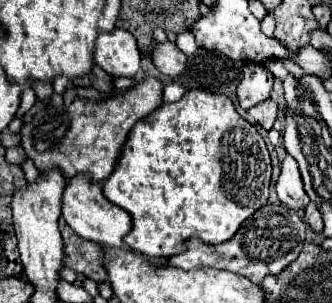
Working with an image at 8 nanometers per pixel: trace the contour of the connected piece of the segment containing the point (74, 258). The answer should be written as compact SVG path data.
M59 220L59 230L65 246L65 266L75 270L77 274L83 274L85 278L91 278L99 284L107 282L105 268L101 266L101 248L99 244L93 244L89 240L83 240L79 234L75 234L67 222Z

